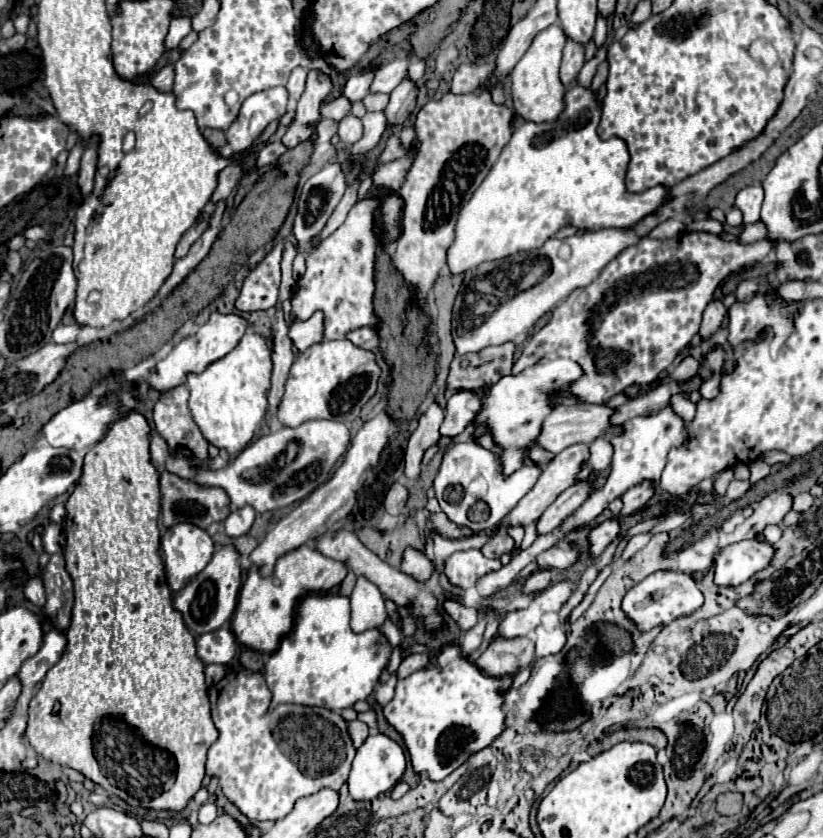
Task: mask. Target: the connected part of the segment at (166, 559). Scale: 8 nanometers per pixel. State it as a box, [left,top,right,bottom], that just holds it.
[161,523,213,591]

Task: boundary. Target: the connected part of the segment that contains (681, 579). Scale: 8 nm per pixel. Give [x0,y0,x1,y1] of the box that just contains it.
[621,569,703,633]

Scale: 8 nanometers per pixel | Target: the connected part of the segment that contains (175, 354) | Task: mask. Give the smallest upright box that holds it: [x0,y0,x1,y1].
[147,313,247,391]

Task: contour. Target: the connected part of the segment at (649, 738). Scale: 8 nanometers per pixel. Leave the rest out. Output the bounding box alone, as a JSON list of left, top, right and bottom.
[603,729,667,749]

